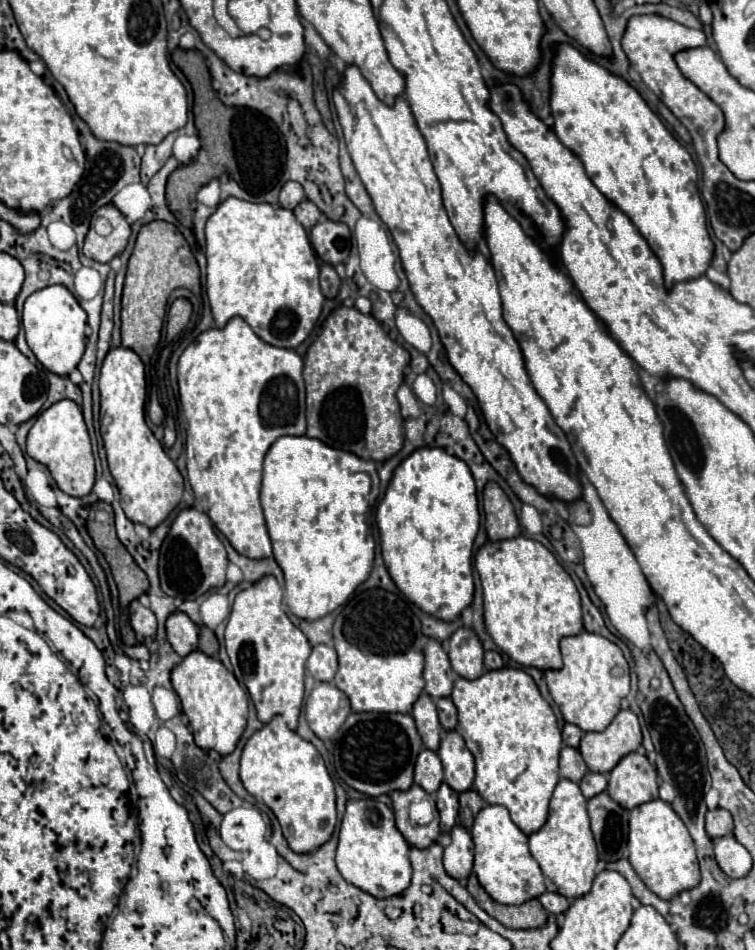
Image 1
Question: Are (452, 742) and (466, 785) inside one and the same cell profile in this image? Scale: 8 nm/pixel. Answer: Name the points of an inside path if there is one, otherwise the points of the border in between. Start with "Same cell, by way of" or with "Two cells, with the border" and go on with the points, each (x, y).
Same cell, by way of (463, 759), (467, 780)

